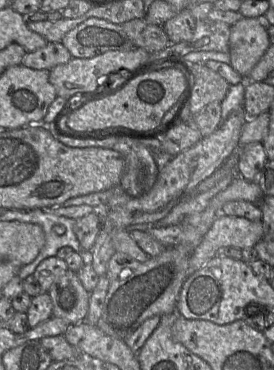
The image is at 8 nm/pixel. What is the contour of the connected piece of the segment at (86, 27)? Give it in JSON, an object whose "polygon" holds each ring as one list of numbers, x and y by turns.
{"polygon":[[99,18,79,24,64,35,61,43,74,58,92,58,107,51,135,47,121,25]]}

